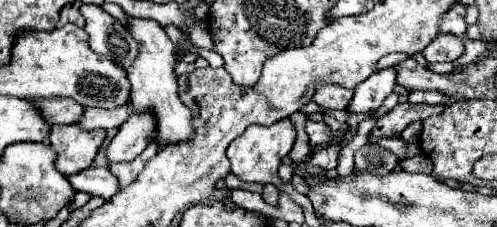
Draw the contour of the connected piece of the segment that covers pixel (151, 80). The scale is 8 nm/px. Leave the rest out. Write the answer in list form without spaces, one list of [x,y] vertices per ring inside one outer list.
[[[127,17],[127,27],[135,41],[139,43],[139,57],[131,63],[127,69],[129,81],[133,85],[131,91],[131,105],[135,111],[153,111],[157,117],[157,143],[177,143],[187,141],[193,137],[193,125],[191,125],[191,111],[179,101],[177,95],[177,75],[173,71],[175,67],[175,45],[163,31],[163,27],[153,19],[139,19],[139,17]]]

